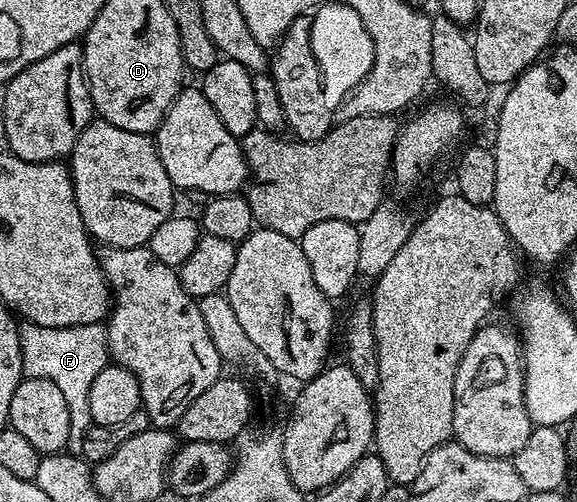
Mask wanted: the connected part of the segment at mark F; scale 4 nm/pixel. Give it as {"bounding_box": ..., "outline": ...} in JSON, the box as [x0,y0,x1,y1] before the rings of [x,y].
{"bounding_box":[19,322,109,448],"outline":[[[23,322],[19,328],[19,343],[24,375],[53,380],[53,384],[61,388],[61,396],[65,396],[65,404],[69,404],[70,445],[77,448],[83,443],[84,432],[93,424],[89,416],[89,387],[97,372],[109,364],[106,325],[94,322],[84,326],[45,328],[32,322]]]}

